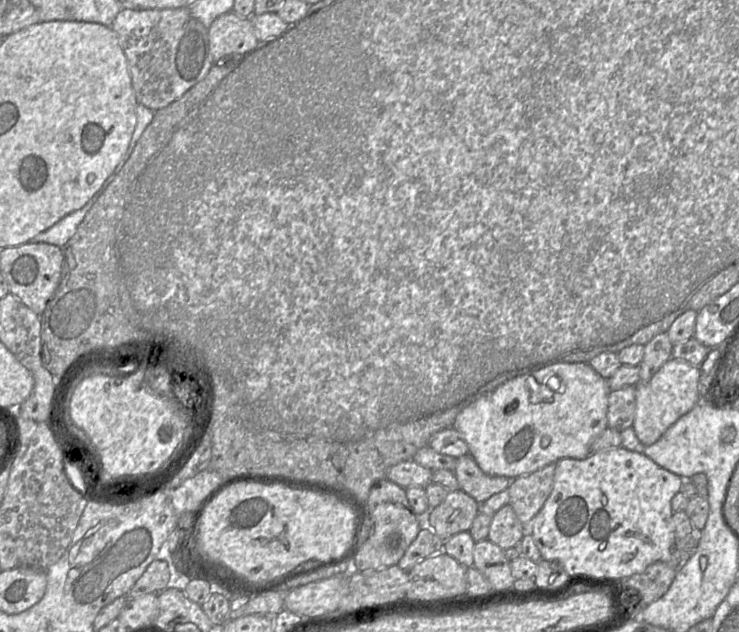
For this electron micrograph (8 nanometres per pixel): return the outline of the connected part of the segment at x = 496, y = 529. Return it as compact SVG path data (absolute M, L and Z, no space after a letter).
M507 504L493 514L488 539L501 549L515 546L524 534L524 525L517 518L511 505Z

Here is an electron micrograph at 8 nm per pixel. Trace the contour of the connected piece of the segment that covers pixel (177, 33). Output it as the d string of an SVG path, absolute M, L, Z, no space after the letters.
M122 7L110 27L117 34L127 59L136 100L153 111L179 99L202 80L213 65L209 52L208 28L191 15L188 7Z

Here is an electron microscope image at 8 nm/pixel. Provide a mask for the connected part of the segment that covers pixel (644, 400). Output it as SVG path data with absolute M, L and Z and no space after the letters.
M671 357L648 383L635 385L636 410L632 428L646 446L654 444L680 417L699 401L699 366Z

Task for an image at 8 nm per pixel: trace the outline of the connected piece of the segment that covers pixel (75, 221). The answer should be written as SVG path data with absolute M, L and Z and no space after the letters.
M109 176L104 181L100 189L87 201L87 203L82 208L67 214L54 225L37 234L28 243L48 243L58 247L63 247L76 233L76 230L88 212L89 207L92 206L92 204L106 189L105 184L109 182L112 177L113 176Z

